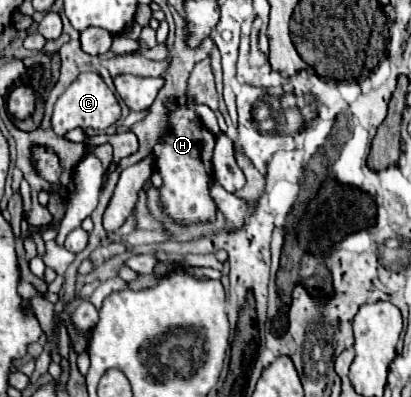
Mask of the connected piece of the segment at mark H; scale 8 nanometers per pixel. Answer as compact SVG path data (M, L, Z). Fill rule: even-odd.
M192 97L170 99L166 105L166 127L160 133L152 153L154 153L154 167L162 177L160 191L160 205L164 213L180 225L192 223L214 223L216 221L216 203L210 195L210 187L214 181L214 165L212 153L216 147L216 137L200 123L194 107L196 101Z

